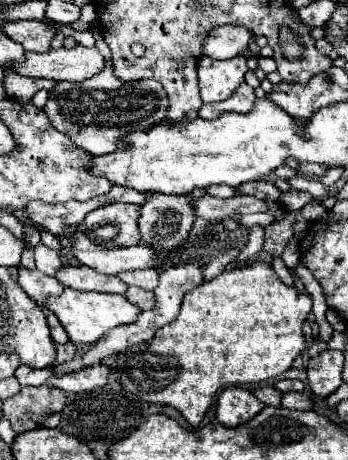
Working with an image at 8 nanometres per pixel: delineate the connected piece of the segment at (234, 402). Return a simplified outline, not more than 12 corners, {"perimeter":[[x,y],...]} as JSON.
{"perimeter":[[230,386],[216,400],[216,418],[234,428],[264,404],[250,390]]}

